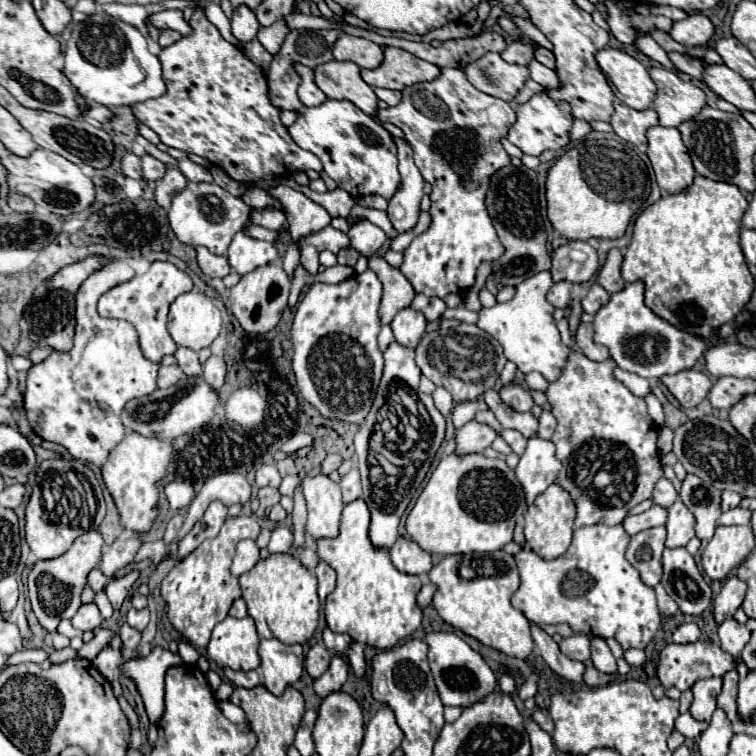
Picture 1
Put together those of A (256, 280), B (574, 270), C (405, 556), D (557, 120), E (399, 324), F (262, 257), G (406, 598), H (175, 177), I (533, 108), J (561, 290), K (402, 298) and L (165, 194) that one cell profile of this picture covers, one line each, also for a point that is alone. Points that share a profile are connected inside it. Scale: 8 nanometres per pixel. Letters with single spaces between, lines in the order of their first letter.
A
B
C
D I
E
F
G
H L
J
K

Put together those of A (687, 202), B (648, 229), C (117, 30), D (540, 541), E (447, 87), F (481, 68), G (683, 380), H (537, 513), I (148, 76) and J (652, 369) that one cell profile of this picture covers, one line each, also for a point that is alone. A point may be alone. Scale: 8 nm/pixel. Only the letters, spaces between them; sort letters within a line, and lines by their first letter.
A B
C I
D H
E
F
G
J

